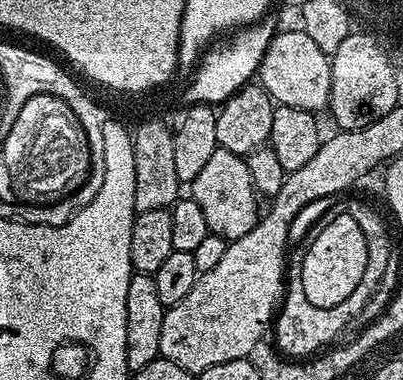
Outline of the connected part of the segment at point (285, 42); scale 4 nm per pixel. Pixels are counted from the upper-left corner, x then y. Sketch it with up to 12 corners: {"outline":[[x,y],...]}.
{"outline":[[304,30],[277,32],[259,85],[277,106],[321,112],[331,58]]}

